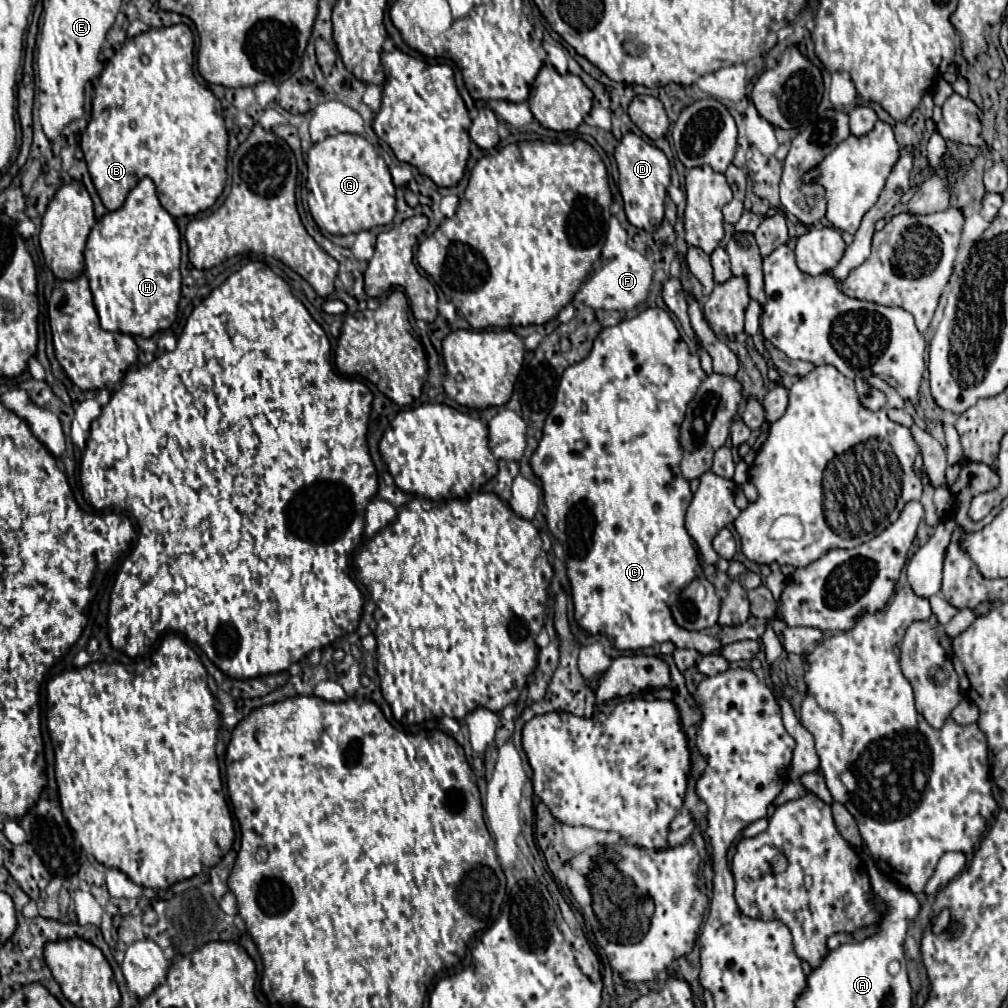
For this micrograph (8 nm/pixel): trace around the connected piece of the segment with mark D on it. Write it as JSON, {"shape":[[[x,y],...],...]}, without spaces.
{"shape":[[[628,133],[622,137],[622,141],[616,145],[614,151],[618,171],[620,171],[620,193],[624,199],[624,211],[628,221],[644,229],[648,233],[656,231],[664,219],[664,199],[666,199],[666,187],[670,185],[670,163],[666,155],[648,145],[642,137]]]}

